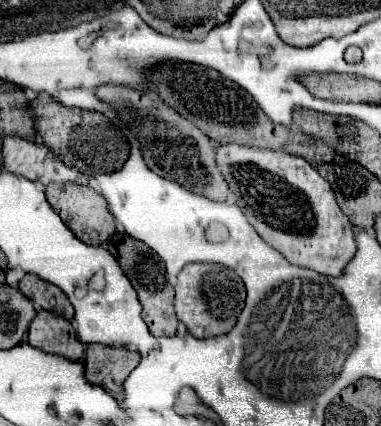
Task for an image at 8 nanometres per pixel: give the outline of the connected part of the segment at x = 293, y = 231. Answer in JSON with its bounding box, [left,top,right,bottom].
[216,144,356,276]

